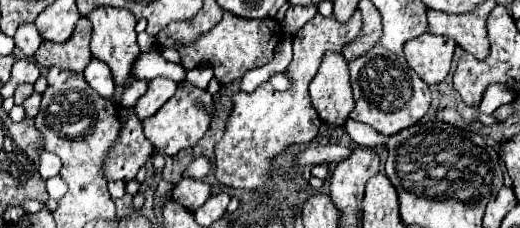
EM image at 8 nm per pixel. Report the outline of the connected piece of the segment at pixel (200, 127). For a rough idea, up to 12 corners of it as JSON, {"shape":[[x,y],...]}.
{"shape":[[190,82],[142,122],[156,150],[174,156],[210,126],[212,96]]}

